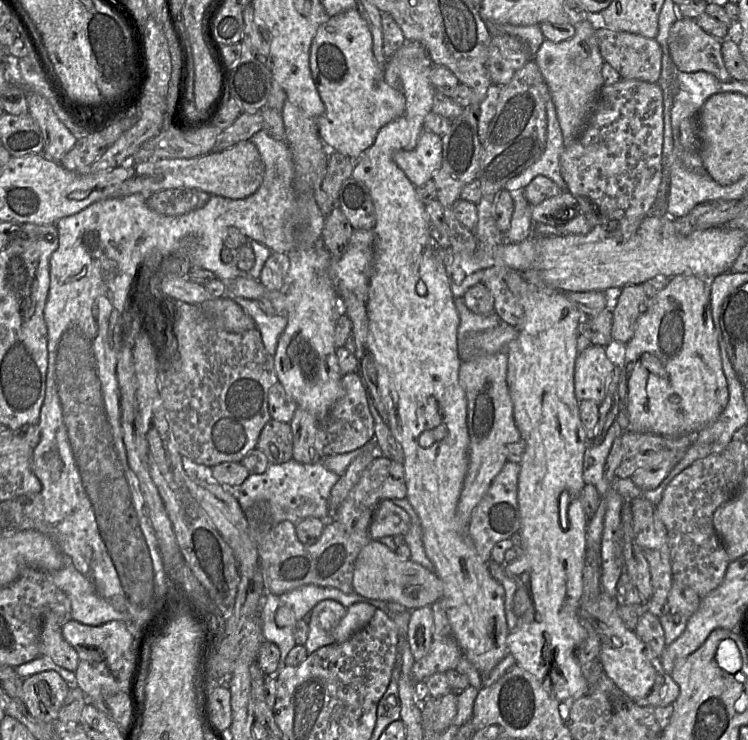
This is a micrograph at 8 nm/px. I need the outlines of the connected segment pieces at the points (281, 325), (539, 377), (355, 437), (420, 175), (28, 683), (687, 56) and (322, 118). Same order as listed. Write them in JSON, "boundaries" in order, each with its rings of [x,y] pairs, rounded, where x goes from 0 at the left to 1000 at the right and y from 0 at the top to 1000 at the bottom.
{"boundaries":[[[[316,401],[313,407],[338,430],[342,443],[349,450],[350,462],[356,474],[366,481],[372,459],[384,441],[382,427],[374,424],[358,427],[342,405]]],[[[698,370],[709,382],[709,396],[699,404],[699,415],[702,418],[701,431],[693,445],[693,454],[689,459],[680,464],[678,469],[679,478],[679,501],[678,518],[687,549],[687,568],[693,578],[697,595],[702,600],[702,609],[695,624],[695,638],[693,645],[693,685],[695,692],[695,716],[699,749],[691,757],[675,764],[678,777],[687,782],[693,793],[698,793],[705,799],[707,805],[707,822],[694,835],[691,847],[682,854],[678,862],[678,874],[680,882],[687,888],[690,897],[714,914],[723,928],[739,941],[750,951],[759,951],[779,939],[787,932],[785,919],[779,914],[777,900],[770,888],[770,877],[782,865],[785,853],[777,842],[775,835],[775,811],[779,803],[779,766],[782,761],[782,750],[785,742],[785,708],[786,700],[782,695],[781,685],[777,678],[777,666],[782,657],[779,649],[779,622],[781,612],[786,603],[786,596],[782,589],[781,577],[775,566],[775,543],[769,532],[769,495],[773,482],[771,473],[771,449],[777,434],[782,430],[777,420],[767,414],[758,403],[755,395],[737,391],[729,385],[717,385]]],[[[479,501],[460,507],[457,522],[459,534],[445,546],[434,566],[425,566],[408,553],[396,553],[388,570],[392,586],[390,620],[408,627],[430,624],[436,618],[485,605],[500,595],[500,568],[491,528]]],[[[566,174],[555,200],[529,204],[525,216],[555,254],[560,253],[591,223],[591,185]]],[[[74,907],[45,911],[31,920],[29,950],[43,969],[61,977],[76,973],[94,934],[92,924]]],[[[905,26],[892,53],[896,77],[910,97],[943,96],[967,111],[979,105],[968,86],[965,55],[943,43],[928,26]]],[[[477,12],[443,22],[426,35],[414,65],[414,92],[434,143],[424,161],[428,186],[461,211],[483,211],[497,197],[507,176],[541,150],[541,130],[515,111],[515,92],[500,78],[497,47]]]]}

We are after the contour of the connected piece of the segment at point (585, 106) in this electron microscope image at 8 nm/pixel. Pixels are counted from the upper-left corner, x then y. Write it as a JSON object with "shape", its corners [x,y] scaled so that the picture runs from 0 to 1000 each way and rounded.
{"shape":[[[786,27],[774,30],[769,38],[769,47],[761,54],[739,57],[729,53],[713,77],[742,142],[754,199],[769,191],[782,176],[809,115],[805,103],[807,80],[797,51],[798,39]]]}

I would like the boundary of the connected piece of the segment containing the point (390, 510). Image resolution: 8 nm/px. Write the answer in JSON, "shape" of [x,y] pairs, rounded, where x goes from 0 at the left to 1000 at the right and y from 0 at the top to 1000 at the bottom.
{"shape":[[[515,674],[503,686],[492,720],[496,730],[507,730],[516,724],[540,724],[548,711],[548,697],[525,677]]]}

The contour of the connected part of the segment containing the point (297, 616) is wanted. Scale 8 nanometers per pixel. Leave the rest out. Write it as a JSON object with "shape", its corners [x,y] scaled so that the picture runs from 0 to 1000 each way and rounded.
{"shape":[[[417,789],[401,792],[374,804],[364,801],[356,801],[353,804],[346,823],[346,841],[350,849],[350,855],[356,866],[368,869],[374,878],[372,903],[366,909],[360,911],[358,914],[370,918],[374,908],[381,903],[381,892],[385,882],[397,872],[393,864],[396,842],[414,828],[426,814],[437,809],[448,811],[461,822],[467,822],[475,815],[484,814],[484,808],[481,808],[481,804],[477,801],[461,803],[449,795],[434,795]]]}

